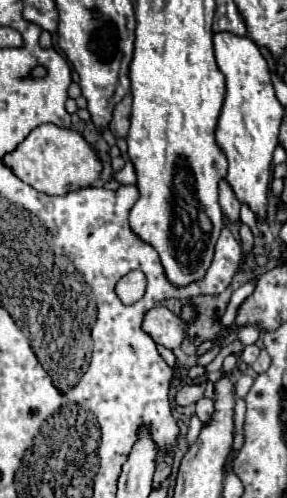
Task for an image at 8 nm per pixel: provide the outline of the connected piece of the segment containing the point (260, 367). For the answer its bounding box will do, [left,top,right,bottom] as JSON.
[251,349,271,375]

